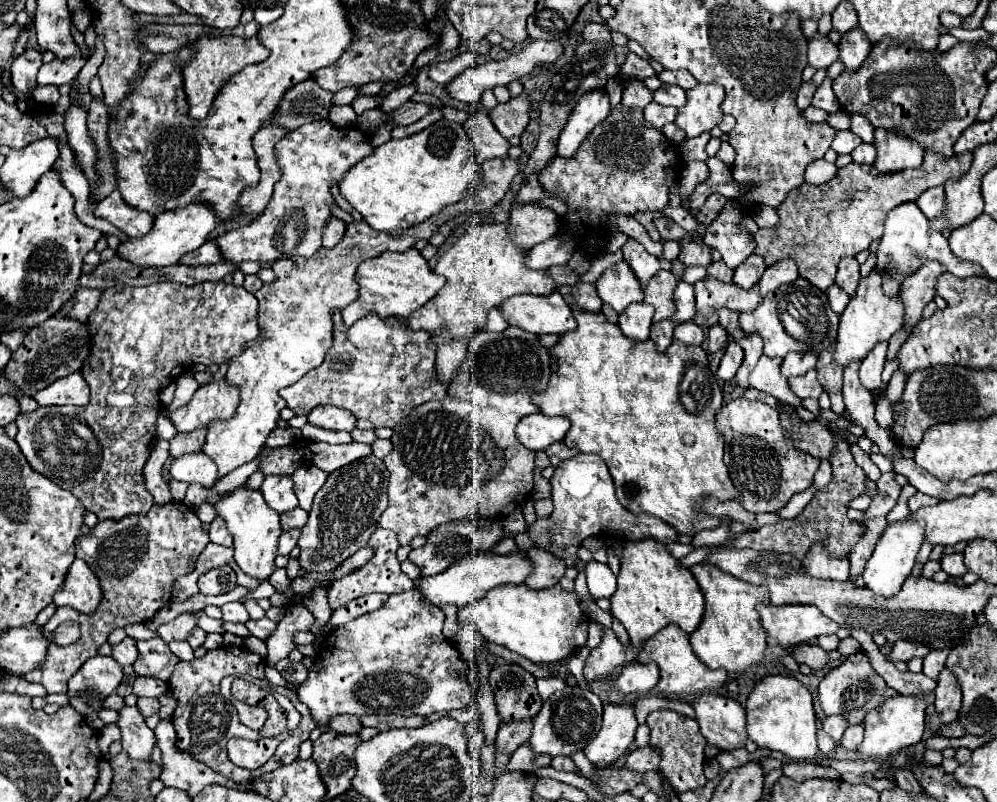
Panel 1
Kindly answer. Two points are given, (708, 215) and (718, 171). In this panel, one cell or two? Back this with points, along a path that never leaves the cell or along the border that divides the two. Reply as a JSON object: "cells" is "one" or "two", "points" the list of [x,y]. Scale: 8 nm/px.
{"cells":"two","points":[[696,217],[696,214],[701,210],[701,207],[704,205],[706,198],[710,197],[712,194],[723,195],[723,197],[728,197],[729,199]]}

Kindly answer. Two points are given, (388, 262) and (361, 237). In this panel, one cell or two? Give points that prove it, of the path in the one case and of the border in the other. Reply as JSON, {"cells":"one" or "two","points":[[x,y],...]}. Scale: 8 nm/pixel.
{"cells":"two","points":[[340,310],[353,303],[358,297],[358,283],[355,277],[357,269],[363,261],[379,257],[379,255],[387,251],[405,252],[414,247]]}

